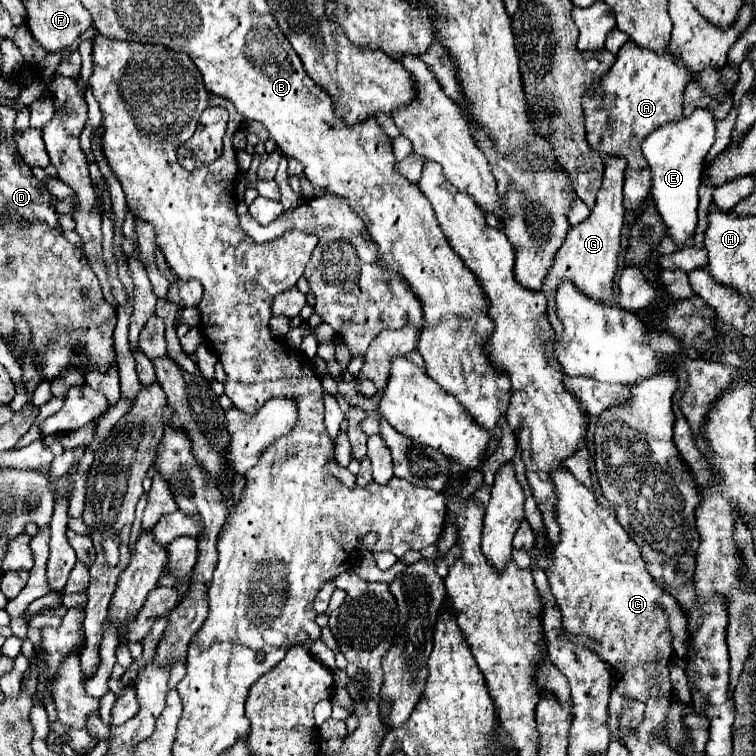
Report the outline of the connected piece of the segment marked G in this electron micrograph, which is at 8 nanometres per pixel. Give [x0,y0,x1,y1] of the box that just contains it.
[542,157,626,339]

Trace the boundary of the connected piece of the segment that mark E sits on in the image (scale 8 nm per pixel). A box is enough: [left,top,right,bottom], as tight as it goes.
[642,111,714,245]

